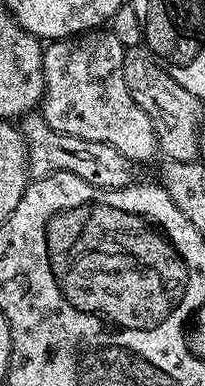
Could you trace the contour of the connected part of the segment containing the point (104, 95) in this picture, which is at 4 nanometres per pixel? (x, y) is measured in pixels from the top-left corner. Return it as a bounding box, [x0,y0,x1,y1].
[43,28,158,160]

